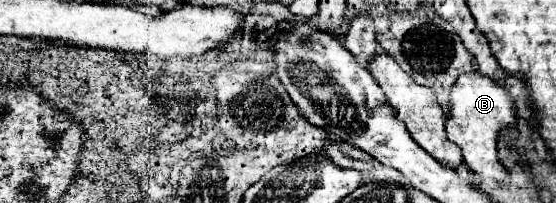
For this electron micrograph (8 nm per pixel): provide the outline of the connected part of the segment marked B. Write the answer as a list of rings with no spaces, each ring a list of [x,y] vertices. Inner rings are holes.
[[[479,71],[463,73],[457,77],[449,93],[449,115],[445,121],[445,129],[447,137],[463,151],[463,159],[475,175],[491,179],[499,177],[499,181],[511,177],[509,171],[505,171],[505,167],[497,161],[497,135],[503,127],[509,127],[513,123],[513,99],[503,83],[479,75]]]

